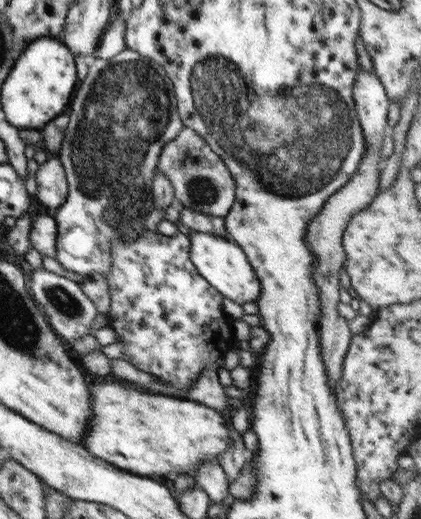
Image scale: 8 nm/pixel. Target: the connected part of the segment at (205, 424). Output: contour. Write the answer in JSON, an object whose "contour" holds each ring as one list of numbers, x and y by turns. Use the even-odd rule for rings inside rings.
{"contour":[[89,377,88,384,89,391,91,391,91,413,93,413,93,416,89,418,89,426,87,426,85,434,83,434,83,446,91,453,91,455,108,461,119,469,131,472,135,475,147,476,148,478,151,478,153,474,168,479,173,479,179,474,197,475,199,464,201,464,203,460,211,460,211,458,219,459,221,453,234,444,233,439,230,437,230,430,227,427,227,418,229,418,229,415,219,412,211,407,207,407,202,403,189,401,184,398,174,398,173,396,155,394,125,382,109,383,109,381,106,381,105,379]]}

